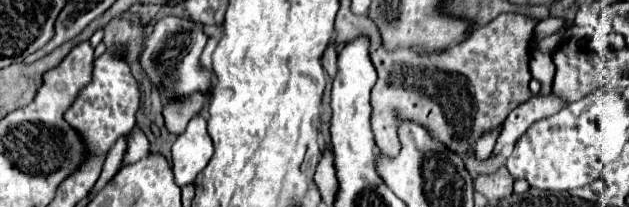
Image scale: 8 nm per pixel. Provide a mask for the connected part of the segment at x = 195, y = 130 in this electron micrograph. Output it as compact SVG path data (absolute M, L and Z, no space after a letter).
M196 115L172 145L172 171L176 185L184 187L194 183L196 175L208 165L212 153L214 147L206 131L206 119Z

